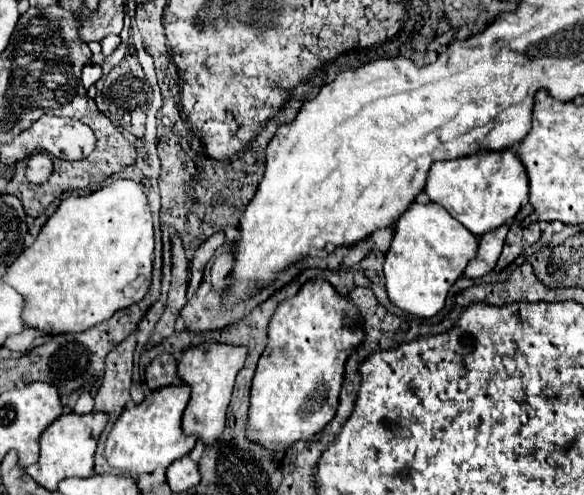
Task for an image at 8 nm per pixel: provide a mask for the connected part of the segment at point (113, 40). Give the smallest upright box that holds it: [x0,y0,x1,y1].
[101,35,121,57]

